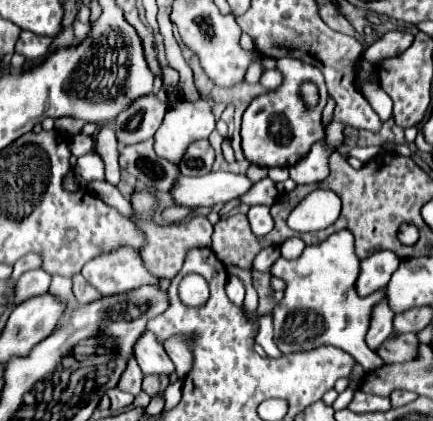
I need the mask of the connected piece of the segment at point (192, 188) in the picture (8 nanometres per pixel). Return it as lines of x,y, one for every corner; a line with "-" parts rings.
211,172
203,177
178,174
170,196
176,206
214,206
218,202
228,202
228,198
246,194
250,186
252,182
246,176
229,172

